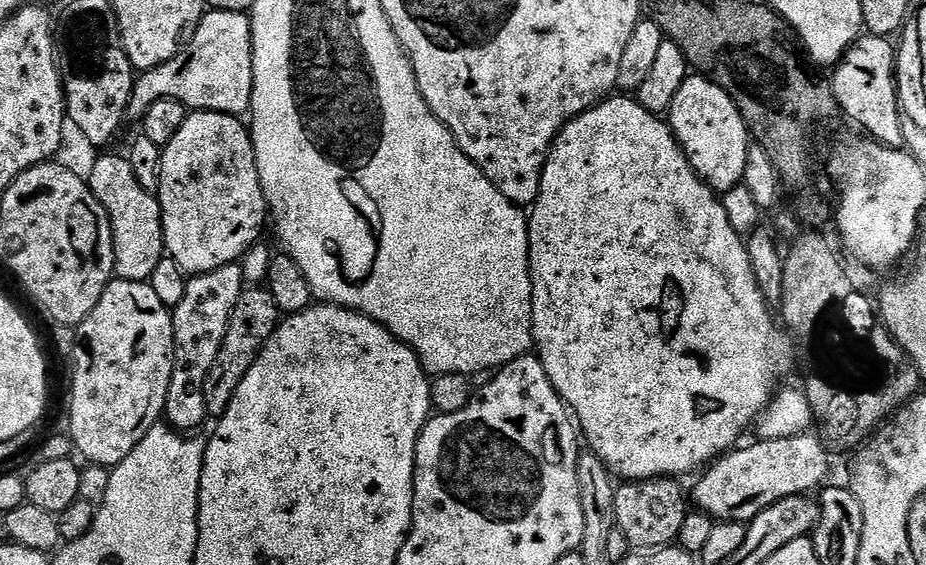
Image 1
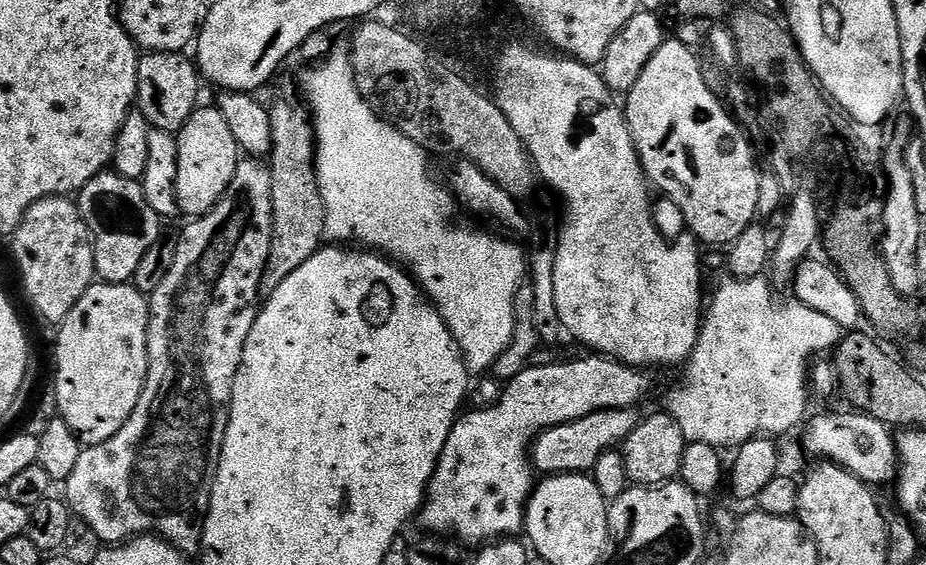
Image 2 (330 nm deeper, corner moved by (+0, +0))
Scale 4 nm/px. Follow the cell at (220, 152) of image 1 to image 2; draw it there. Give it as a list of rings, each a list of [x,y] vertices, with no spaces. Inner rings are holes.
[[[216,106],[197,107],[188,125],[178,133],[178,178],[176,179],[176,197],[180,200],[181,213],[189,217],[205,216],[228,194],[232,180],[242,159],[240,143],[227,125]]]

